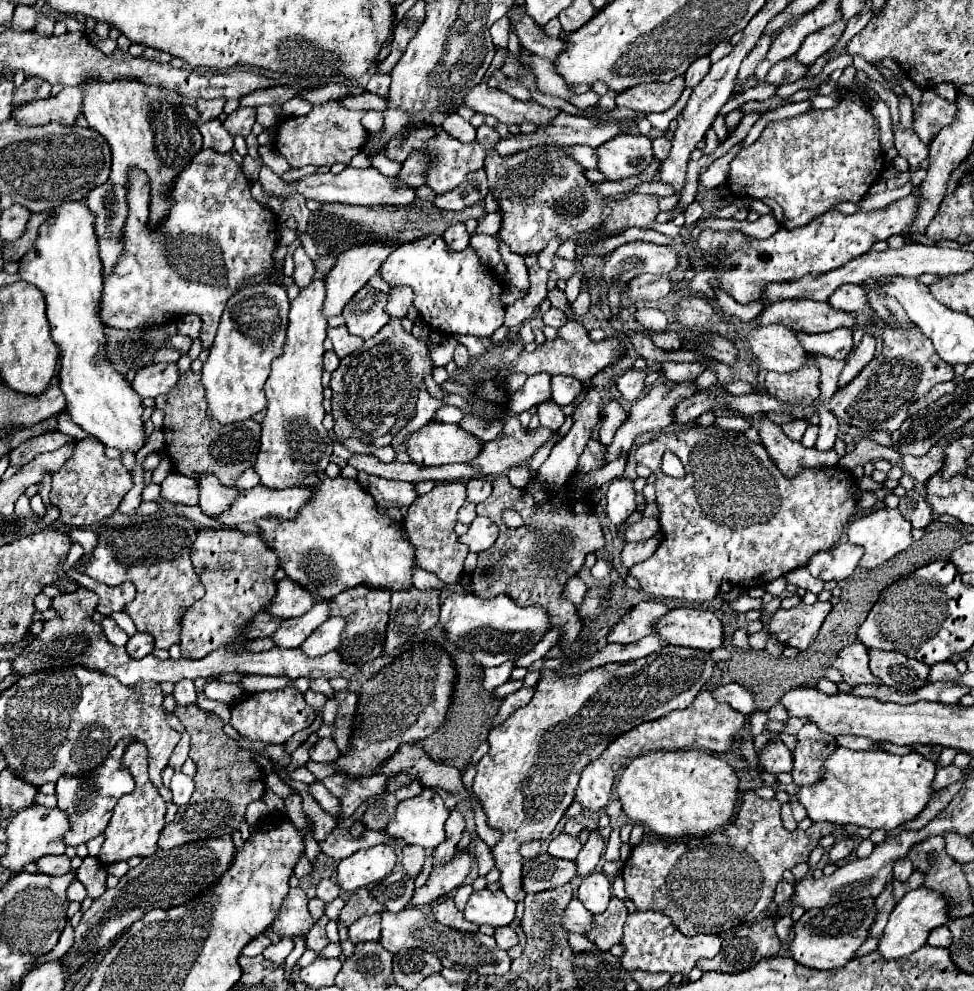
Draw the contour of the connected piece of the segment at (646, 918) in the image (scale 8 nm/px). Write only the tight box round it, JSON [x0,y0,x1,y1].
[622,912,722,974]

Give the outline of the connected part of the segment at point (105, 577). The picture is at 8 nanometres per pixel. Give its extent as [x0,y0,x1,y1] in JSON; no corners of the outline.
[84,514,204,650]

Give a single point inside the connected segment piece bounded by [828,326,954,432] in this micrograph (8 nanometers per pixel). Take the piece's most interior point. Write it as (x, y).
(878, 398)

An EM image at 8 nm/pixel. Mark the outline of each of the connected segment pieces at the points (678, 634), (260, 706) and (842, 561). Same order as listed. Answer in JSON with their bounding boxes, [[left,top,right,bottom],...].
[[656,608,724,650],[230,686,316,744],[806,542,864,582]]

